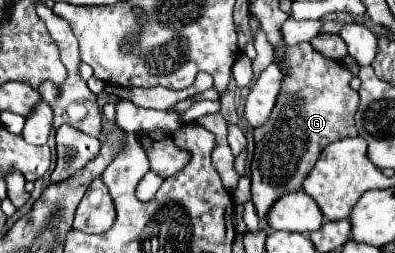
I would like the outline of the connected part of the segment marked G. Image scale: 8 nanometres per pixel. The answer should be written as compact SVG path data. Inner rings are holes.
M302 42L274 52L274 62L282 70L282 90L268 122L254 128L254 156L250 164L252 202L266 224L266 210L276 198L302 188L302 180L318 160L324 146L356 136L354 114L360 96L350 88L352 72L340 62L320 56L310 42Z

